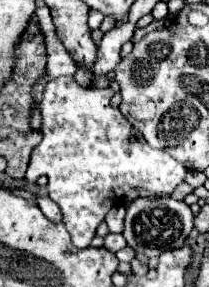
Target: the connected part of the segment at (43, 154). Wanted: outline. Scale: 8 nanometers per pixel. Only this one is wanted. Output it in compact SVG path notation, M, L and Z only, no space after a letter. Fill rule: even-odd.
M73 77L51 79L45 85L39 113L43 141L33 149L27 169L27 181L35 183L39 175L49 177L49 197L61 207L63 223L75 247L87 247L95 229L103 223L115 199L125 197L131 187L145 189L153 195L171 195L185 181L187 169L167 151L143 143L129 143L131 123L109 101L113 89L81 87Z

